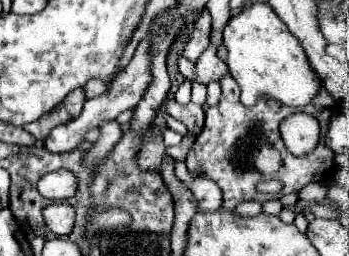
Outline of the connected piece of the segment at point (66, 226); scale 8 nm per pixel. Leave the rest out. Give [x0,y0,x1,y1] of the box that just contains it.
[42,203,75,237]

